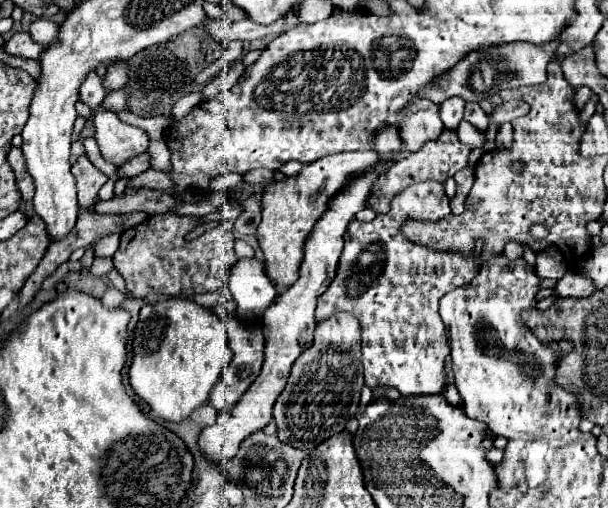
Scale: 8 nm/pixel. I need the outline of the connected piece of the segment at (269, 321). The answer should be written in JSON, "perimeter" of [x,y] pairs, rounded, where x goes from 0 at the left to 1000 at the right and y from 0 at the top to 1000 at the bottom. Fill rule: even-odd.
{"perimeter":[[[653,242],[633,246],[617,266],[610,293],[623,305],[620,325],[610,329],[607,337],[597,337],[597,341],[587,341],[584,348],[577,348],[577,356],[541,396],[538,415],[528,423],[528,431],[521,435],[515,455],[505,463],[488,557],[482,565],[475,565],[472,573],[465,573],[449,593],[442,612],[436,612],[436,620],[433,620],[436,715],[433,715],[429,738],[416,750],[410,770],[403,770],[403,778],[393,785],[393,793],[377,813],[360,813],[357,829],[347,841],[337,841],[331,848],[327,880],[340,896],[340,904],[347,904],[347,907],[377,907],[377,904],[383,904],[390,884],[393,884],[393,872],[406,856],[433,844],[446,829],[446,809],[449,809],[452,785],[456,785],[456,778],[465,770],[465,762],[472,754],[475,726],[479,726],[482,711],[515,671],[515,648],[518,648],[518,620],[515,616],[518,616],[518,600],[521,600],[521,589],[538,573],[544,549],[551,545],[554,514],[558,514],[558,502],[561,502],[564,478],[567,478],[567,455],[574,447],[571,439],[577,439],[584,431],[584,419],[600,407],[613,360],[623,352],[623,344],[640,325],[640,317],[663,297],[663,274],[660,274],[660,258],[656,258]]]}

